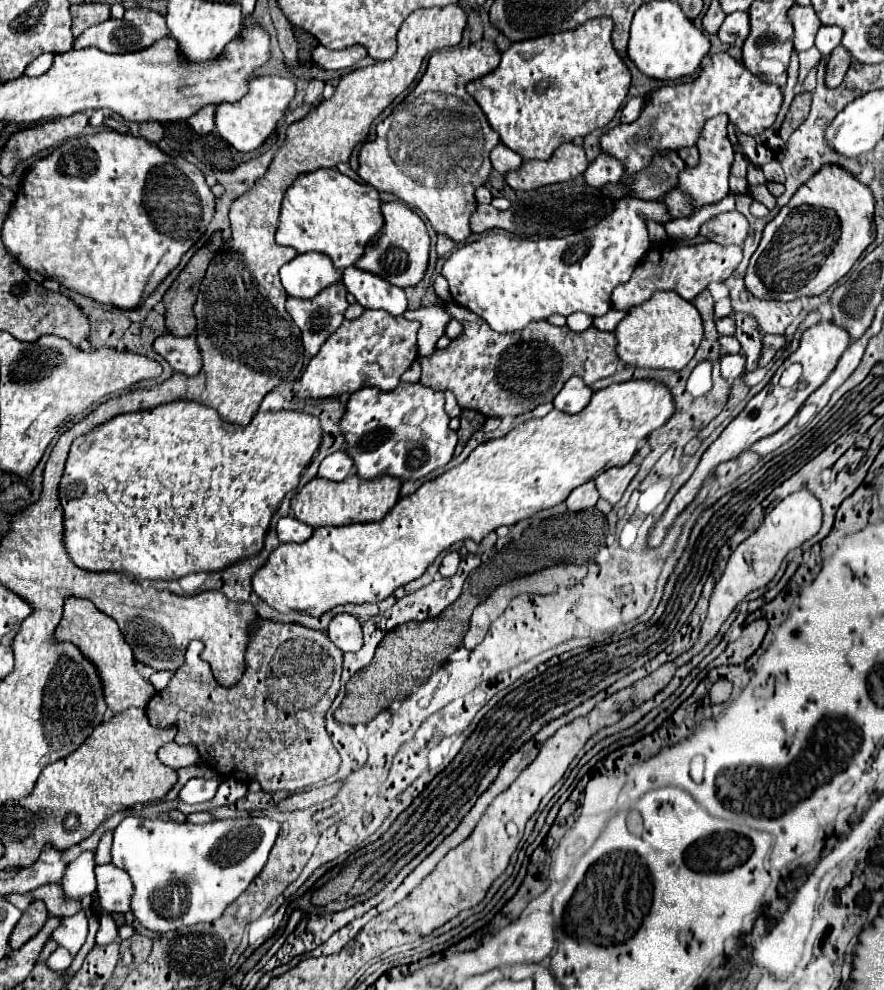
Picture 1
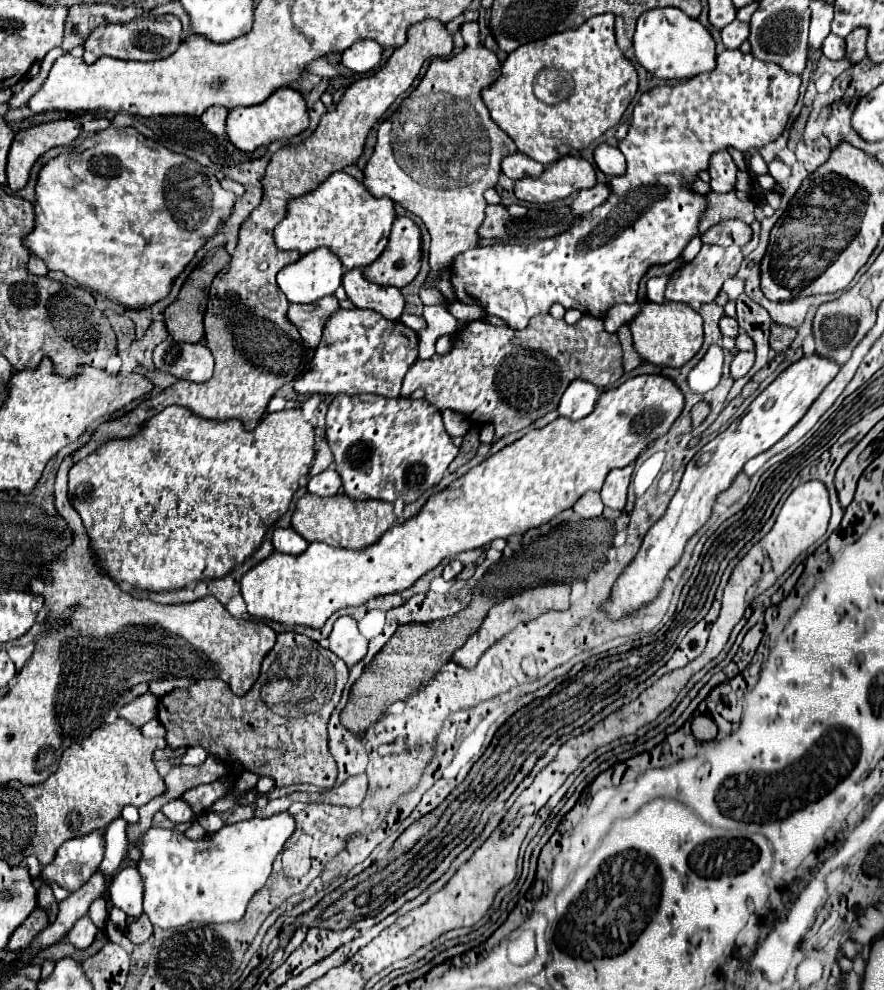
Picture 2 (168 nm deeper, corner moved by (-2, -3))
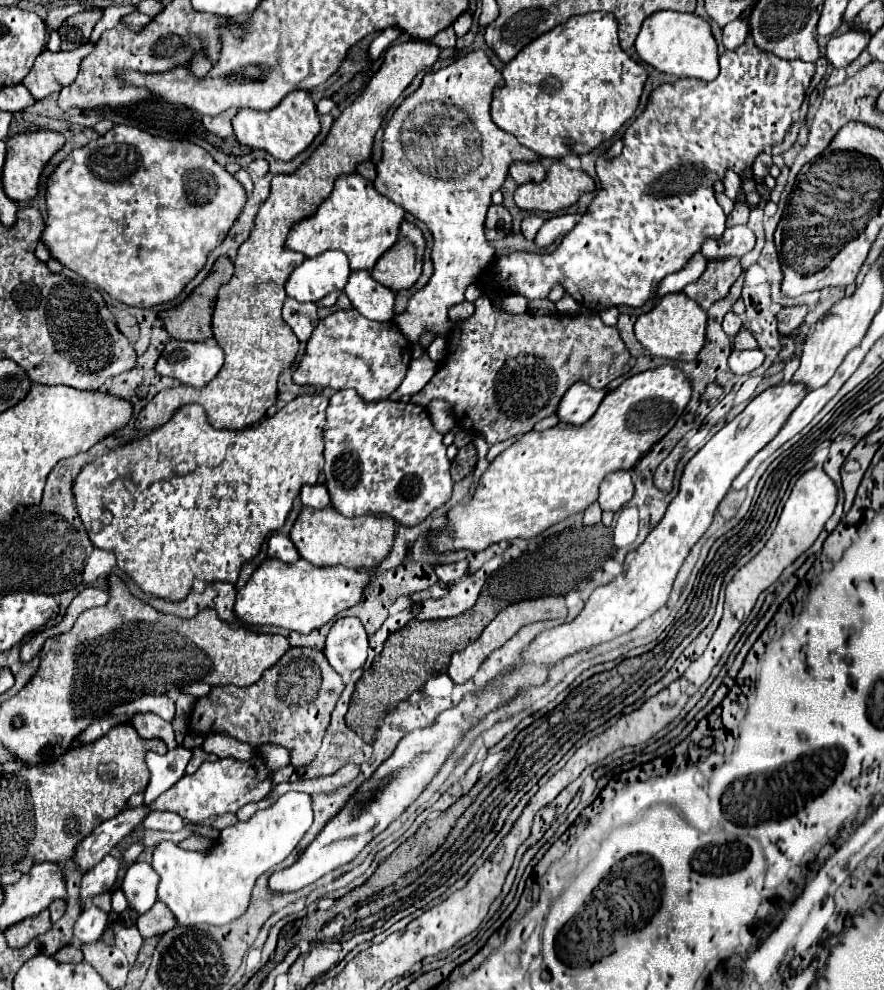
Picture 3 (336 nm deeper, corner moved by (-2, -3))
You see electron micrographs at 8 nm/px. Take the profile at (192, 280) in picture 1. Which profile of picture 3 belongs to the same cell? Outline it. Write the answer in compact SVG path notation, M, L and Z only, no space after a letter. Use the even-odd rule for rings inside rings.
M222 256L216 260L212 272L208 274L208 278L192 292L192 296L188 300L184 300L178 308L168 308L168 310L162 310L158 316L160 320L164 322L164 328L166 332L174 338L174 340L192 340L192 342L206 342L206 340L212 340L214 334L212 334L212 312L214 312L214 304L216 304L216 296L218 296L218 290L220 286L224 286L234 274L234 266L230 262L230 258Z

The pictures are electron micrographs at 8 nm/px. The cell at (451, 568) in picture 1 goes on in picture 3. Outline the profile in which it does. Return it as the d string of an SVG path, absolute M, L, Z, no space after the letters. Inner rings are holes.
M454 562L454 564L440 564L440 566L434 568L434 572L436 572L436 576L438 576L438 580L442 584L448 584L452 580L458 580L462 574L466 574L468 566L462 566L458 562Z

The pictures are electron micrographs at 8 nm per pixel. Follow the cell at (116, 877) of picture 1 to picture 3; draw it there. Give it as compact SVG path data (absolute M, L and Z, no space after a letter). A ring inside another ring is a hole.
M134 862L122 880L122 890L128 898L128 904L138 914L144 914L150 910L150 906L156 902L156 888L158 888L158 874L148 862Z

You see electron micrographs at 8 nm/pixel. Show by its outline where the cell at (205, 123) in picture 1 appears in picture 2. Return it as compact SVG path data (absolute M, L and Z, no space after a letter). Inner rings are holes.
M210 106L202 116L202 124L206 126L208 132L212 132L214 136L222 136L224 128L226 128L226 116L228 116L228 108L224 106Z

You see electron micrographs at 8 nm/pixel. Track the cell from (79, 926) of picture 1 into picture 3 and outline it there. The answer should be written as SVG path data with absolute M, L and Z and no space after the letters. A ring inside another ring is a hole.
M88 904L80 918L76 920L76 926L74 926L74 938L80 940L82 944L88 944L88 942L98 942L106 930L106 924L108 924L108 914L104 910L100 910L98 906L94 904Z

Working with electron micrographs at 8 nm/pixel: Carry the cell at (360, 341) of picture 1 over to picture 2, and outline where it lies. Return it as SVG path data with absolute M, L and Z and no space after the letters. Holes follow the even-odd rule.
M338 310L324 326L324 336L310 370L294 384L298 394L380 394L398 398L408 368L418 360L418 334L402 322L392 322L374 310Z

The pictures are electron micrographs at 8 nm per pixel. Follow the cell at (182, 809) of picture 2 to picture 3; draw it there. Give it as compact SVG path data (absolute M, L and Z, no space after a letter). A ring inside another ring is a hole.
M156 812L156 814L148 814L148 818L142 822L142 826L144 826L144 828L148 828L148 830L178 832L184 824L182 824L182 818L176 818L176 814Z

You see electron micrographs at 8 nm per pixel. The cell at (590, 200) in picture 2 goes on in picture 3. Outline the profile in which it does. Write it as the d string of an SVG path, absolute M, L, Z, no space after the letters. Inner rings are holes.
M562 214L562 216L554 216L554 218L546 220L544 226L538 230L538 234L534 238L536 246L540 250L548 248L556 238L570 232L574 228L574 222L576 222L576 216L572 216L572 214Z

